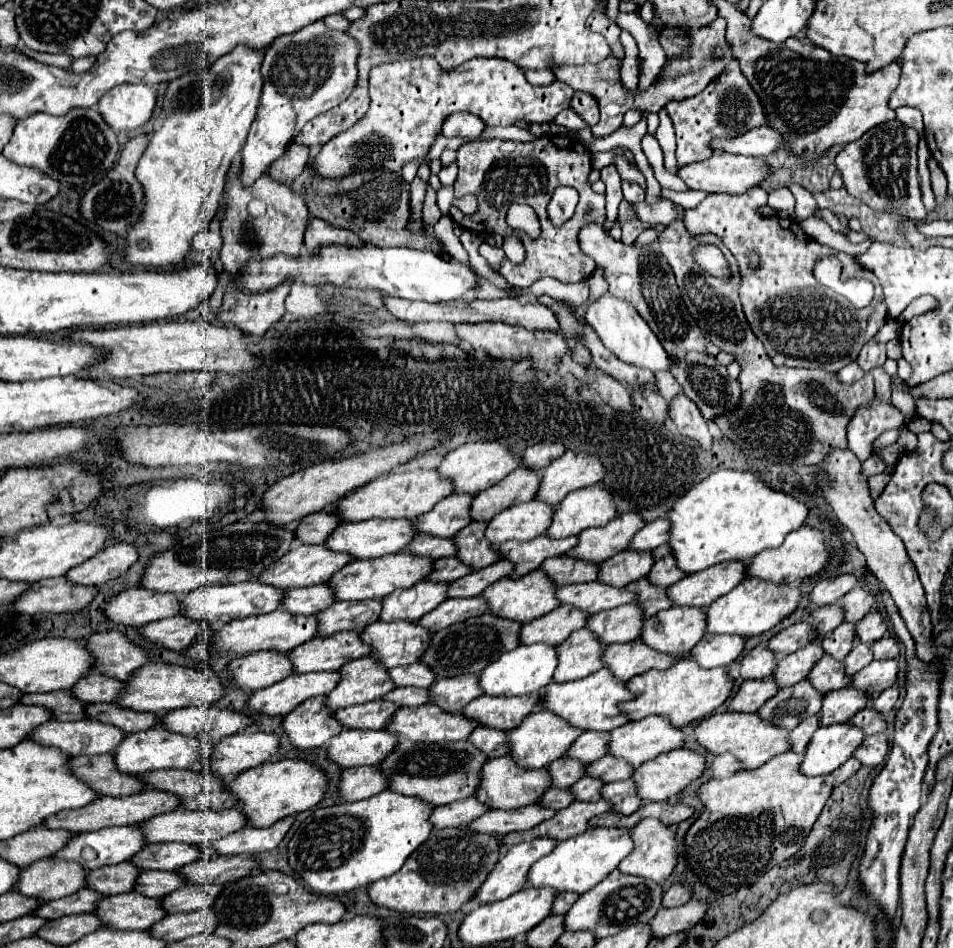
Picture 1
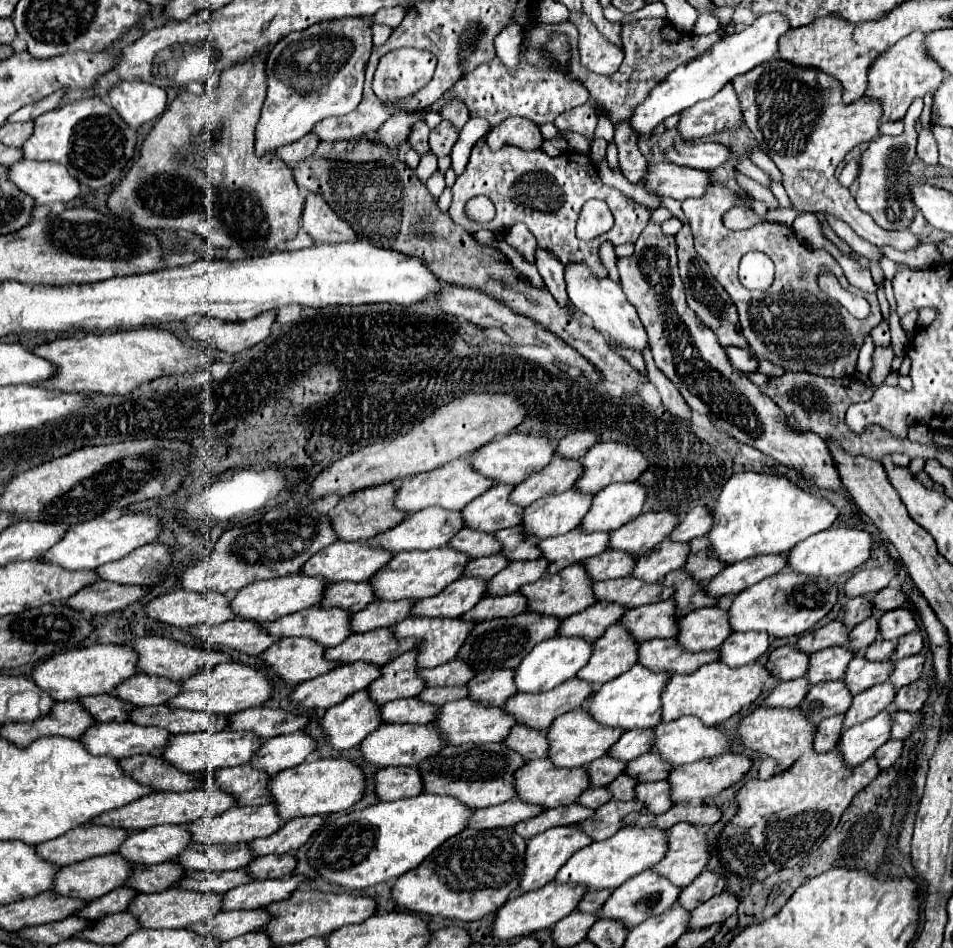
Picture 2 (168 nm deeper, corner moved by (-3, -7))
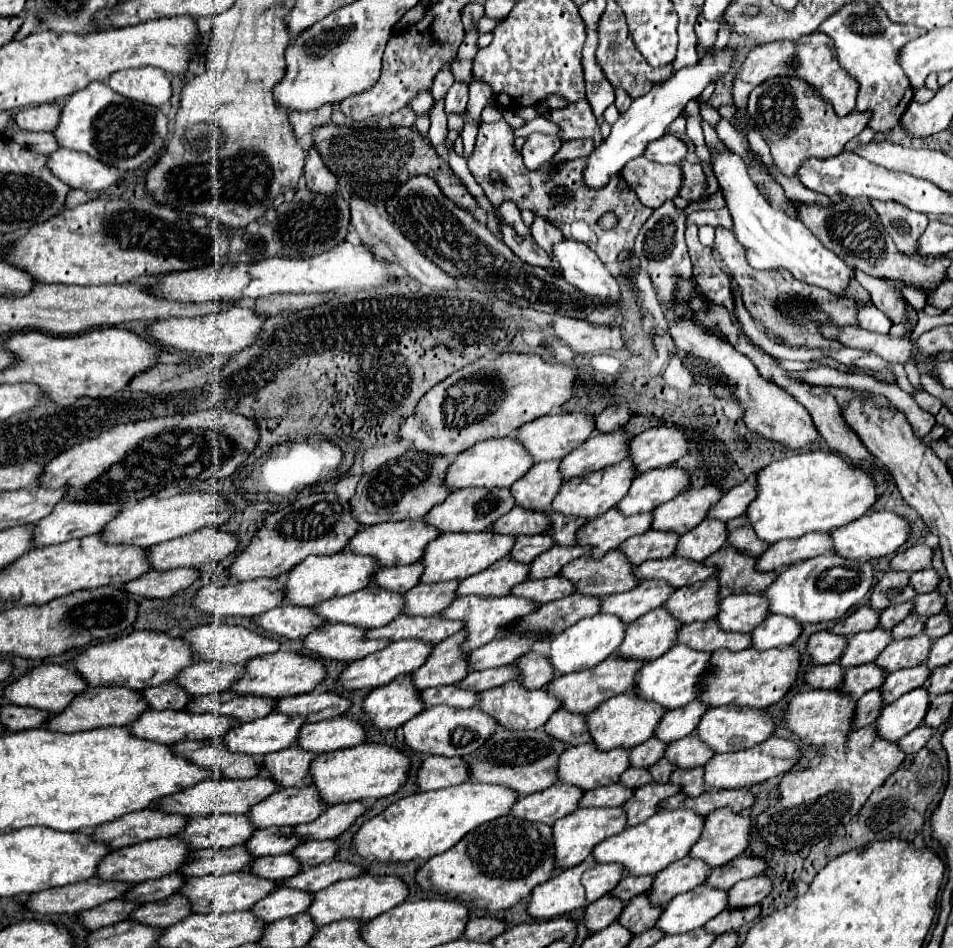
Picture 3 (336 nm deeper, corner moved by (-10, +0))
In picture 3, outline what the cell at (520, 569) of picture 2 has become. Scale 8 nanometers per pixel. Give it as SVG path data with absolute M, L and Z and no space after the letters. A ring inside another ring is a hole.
M569 545L569 547L551 547L549 551L541 553L537 559L531 561L531 575L529 579L545 579L545 577L553 577L561 571L561 567L565 567L567 563L571 563L577 557L589 555L589 547L577 547L577 545Z

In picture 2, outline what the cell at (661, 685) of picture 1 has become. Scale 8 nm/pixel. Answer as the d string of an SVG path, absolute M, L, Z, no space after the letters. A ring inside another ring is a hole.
M722 662L704 664L692 674L678 676L674 674L662 692L662 720L672 722L674 718L694 714L702 720L704 726L714 726L728 720L732 714L740 712L744 706L750 706L762 690L762 684L770 678L768 670L762 664L748 664L740 668L728 668Z

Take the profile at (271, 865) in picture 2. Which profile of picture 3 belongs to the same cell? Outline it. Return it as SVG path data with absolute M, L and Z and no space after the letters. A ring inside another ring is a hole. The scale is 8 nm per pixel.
M325 839L325 841L305 841L305 843L301 843L293 851L293 857L297 857L303 863L303 869L309 869L313 865L321 865L325 861L335 859L337 853L339 853L339 845L333 839Z

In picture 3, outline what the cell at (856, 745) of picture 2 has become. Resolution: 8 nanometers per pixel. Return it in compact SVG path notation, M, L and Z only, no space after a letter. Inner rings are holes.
M913 689L899 697L897 701L889 703L885 711L881 711L877 719L877 733L883 739L899 741L907 733L911 733L915 727L919 727L927 715L931 701L927 689Z

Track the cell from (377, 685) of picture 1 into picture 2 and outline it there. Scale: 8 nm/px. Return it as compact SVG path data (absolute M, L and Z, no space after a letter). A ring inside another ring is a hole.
M404 652L380 666L380 676L366 688L370 700L376 704L386 704L392 700L418 696L424 688L424 682L416 676L414 660L414 652Z

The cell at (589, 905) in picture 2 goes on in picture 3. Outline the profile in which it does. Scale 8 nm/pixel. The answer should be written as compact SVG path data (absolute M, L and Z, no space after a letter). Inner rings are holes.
M627 875L623 877L623 881L619 881L619 885L611 891L611 895L617 895L619 899L623 901L629 901L631 897L639 895L639 893L645 893L649 889L649 883L653 883L653 877L651 875L643 875L643 877L637 877L637 875Z

